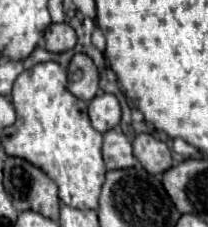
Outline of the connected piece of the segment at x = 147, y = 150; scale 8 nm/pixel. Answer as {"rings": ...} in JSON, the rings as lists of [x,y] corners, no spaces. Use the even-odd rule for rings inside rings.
{"rings":[[[149,133],[137,135],[133,139],[133,147],[135,147],[135,157],[147,171],[151,171],[151,175],[165,173],[171,167],[171,151],[167,143],[155,139],[153,135]]]}

